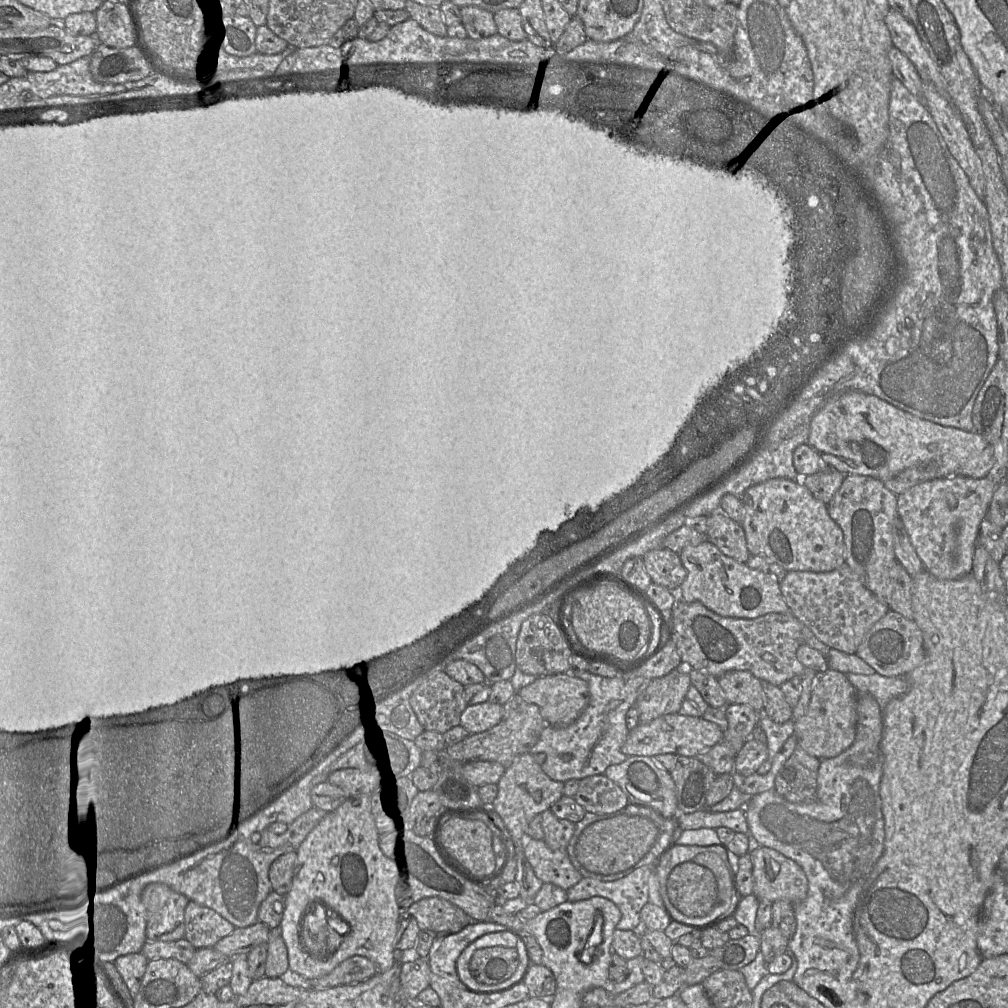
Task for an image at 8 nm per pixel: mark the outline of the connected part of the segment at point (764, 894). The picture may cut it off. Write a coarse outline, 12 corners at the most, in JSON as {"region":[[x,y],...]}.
{"region":[[780,852],[750,853],[753,894],[795,905],[808,893],[803,869]]}

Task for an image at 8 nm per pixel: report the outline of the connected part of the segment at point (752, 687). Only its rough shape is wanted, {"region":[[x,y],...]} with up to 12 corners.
{"region":[[747,670],[718,677],[727,703],[763,711],[763,682]]}

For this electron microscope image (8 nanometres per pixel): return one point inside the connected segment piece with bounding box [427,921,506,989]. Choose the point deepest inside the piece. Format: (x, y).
(446, 949)

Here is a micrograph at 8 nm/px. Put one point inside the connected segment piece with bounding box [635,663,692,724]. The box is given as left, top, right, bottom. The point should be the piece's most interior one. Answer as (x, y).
(664, 695)

